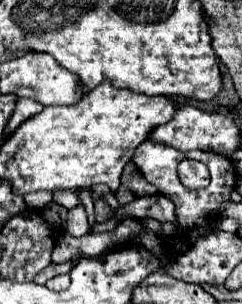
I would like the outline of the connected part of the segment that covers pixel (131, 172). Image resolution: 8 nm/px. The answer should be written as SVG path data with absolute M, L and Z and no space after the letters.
M134 162L126 164L120 180L122 180L122 186L126 186L128 190L132 190L136 196L146 196L146 194L156 194L158 192L156 188L152 188L150 184L146 184L146 180L142 178L142 174L134 166Z

